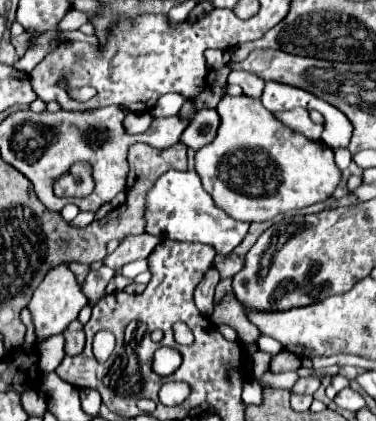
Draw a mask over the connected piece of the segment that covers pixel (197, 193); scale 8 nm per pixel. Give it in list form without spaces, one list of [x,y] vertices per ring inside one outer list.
[[[165,172],[147,194],[147,232],[157,234],[161,240],[201,242],[215,248],[219,254],[229,254],[247,234],[249,224],[233,220],[221,210],[213,198],[203,190],[197,172]]]

